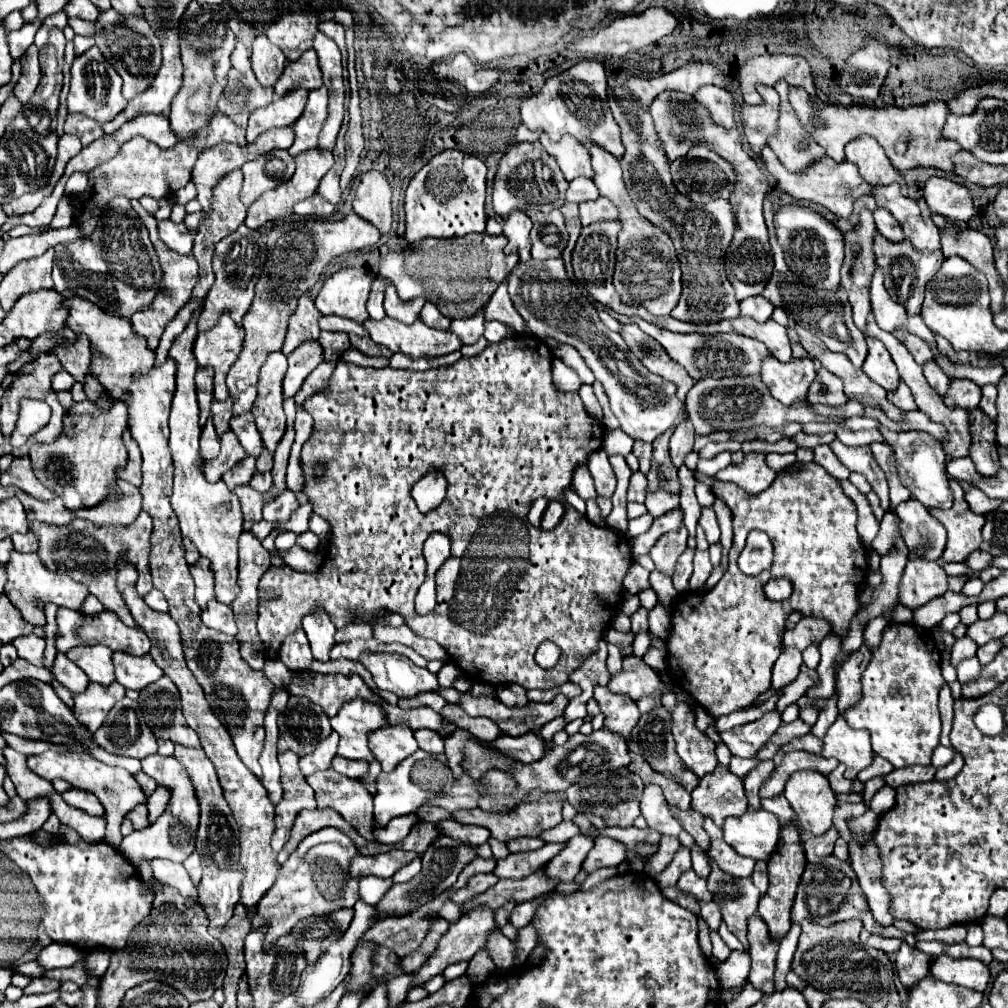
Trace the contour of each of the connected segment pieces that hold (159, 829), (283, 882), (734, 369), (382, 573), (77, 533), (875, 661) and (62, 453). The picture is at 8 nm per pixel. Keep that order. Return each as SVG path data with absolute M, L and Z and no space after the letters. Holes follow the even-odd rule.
M151 754L141 760L141 770L157 780L157 784L171 786L171 802L161 818L145 830L133 832L123 838L119 850L131 860L131 864L139 864L141 858L153 860L153 858L167 858L171 862L185 862L191 852L195 850L195 838L197 838L197 826L199 826L199 804L195 800L195 790L191 788L191 782L187 780L187 774L183 768L179 768L179 762L173 756L159 756Z
M337 828L313 832L299 844L299 848L281 866L273 888L267 890L267 896L263 896L259 908L253 914L249 912L253 928L267 928L263 942L265 952L269 952L277 938L287 934L299 920L311 914L327 914L339 908L349 908L359 900L359 880L351 880L347 876L347 866L357 854L359 852L355 852L355 844Z
M627 318L627 322L639 322L641 328L659 340L663 348L667 348L667 354L681 364L687 374L693 380L703 380L703 378L725 378L725 376L749 376L749 374L759 374L759 360L769 354L767 346L761 342L755 342L753 338L741 336L741 334L679 334L671 332L665 328L659 328L655 324L643 322L639 318Z
M515 336L509 340L503 340L499 344L489 344L481 354L471 356L471 358L461 358L459 362L451 364L451 366L441 366L435 370L427 370L427 372L413 372L413 370L395 370L395 368L363 368L363 366L353 366L353 364L345 364L345 362L337 362L337 368L327 384L327 388L323 388L321 392L309 396L299 408L303 408L305 412L309 412L313 416L313 432L309 436L309 440L303 444L301 450L301 462L303 462L303 470L307 476L307 484L303 488L303 492L309 496L309 502L313 504L315 514L319 514L321 518L325 518L331 524L331 538L327 542L327 552L325 552L325 560L321 564L321 568L313 574L305 574L305 572L295 572L293 568L289 568L287 564L281 566L271 566L265 576L259 582L259 590L273 590L279 594L277 600L269 600L269 602L259 602L259 620L257 620L257 628L259 628L259 636L263 640L263 644L267 646L267 650L271 654L275 654L283 642L285 636L289 636L291 632L295 632L295 628L301 628L301 620L303 616L307 616L307 612L313 612L315 608L323 608L333 624L337 628L343 628L345 624L349 624L349 616L351 614L369 614L369 612L379 612L379 610L387 610L387 612L397 612L405 618L405 624L423 638L431 638L435 642L439 642L447 654L453 658L453 662L457 664L457 668L471 680L471 682L481 682L481 684L519 684L525 690L541 689L546 690L561 686L567 682L569 674L579 668L583 664L583 660L587 656L591 656L591 652L595 652L605 628L611 622L613 610L617 610L617 602L621 602L621 594L623 594L623 576L627 574L633 556L631 556L631 546L629 546L629 538L623 536L621 532L615 532L607 526L595 526L591 524L583 514L579 514L577 510L573 510L567 504L567 516L561 518L561 522L545 532L541 528L535 528L529 524L527 520L527 512L533 504L533 500L537 500L539 496L545 498L563 498L565 494L565 486L571 484L573 480L573 472L577 466L587 464L589 454L593 454L595 450L601 448L603 438L601 438L601 430L599 430L599 420L591 418L589 414L585 414L583 402L579 398L577 392L555 392L553 388L553 380L551 380L551 360L553 360L553 352L551 348L545 344L545 340L537 338L537 336ZM315 462L323 462L325 464L325 474L321 480L315 478L313 474L313 464ZM427 468L439 468L449 486L447 486L447 496L443 500L443 504L437 506L437 510L431 510L427 514L421 514L415 506L415 502L411 500L411 486L415 484L415 480L419 480L419 476L423 476L423 472L427 472ZM483 528L491 528L491 532L503 532L503 544L515 544L515 548L519 548L519 552L523 552L523 572L519 572L519 580L515 580L513 576L507 576L507 570L503 566L503 556L493 556L489 550L485 548L471 548L475 544L475 532L483 532ZM431 532L443 532L449 534L451 544L453 544L453 554L449 556L449 560L443 564L441 570L437 570L437 608L435 612L427 614L427 616L419 616L413 610L413 598L417 588L423 582L423 542L427 540L427 536ZM489 604L507 604L507 608L521 608L523 616L509 616L503 622L497 620L497 608L489 606ZM543 640L551 640L559 646L561 656L559 662L545 670L541 666L537 666L535 662L535 650Z
M141 512L137 520L129 526L97 526L87 520L73 520L69 526L51 526L43 522L31 522L29 530L35 532L39 538L37 556L47 564L53 572L65 572L73 580L79 580L87 584L89 592L107 608L113 610L127 626L137 626L135 620L131 620L129 610L123 604L123 598L119 596L119 590L115 586L115 562L123 556L125 550L129 550L125 556L139 566L139 580L137 590L139 594L147 594L153 588L151 572L149 572L149 536L151 536L151 516L147 512Z
M891 622L883 630L881 644L873 650L873 658L863 672L863 696L859 704L843 712L851 728L871 732L873 750L895 768L913 764L929 766L931 754L939 746L941 718L937 696L945 684L939 664L941 652L929 630L917 624Z
M89 400L75 402L63 414L61 436L53 444L33 444L29 450L29 458L31 458L33 472L35 472L37 480L45 488L49 488L55 496L59 496L67 510L99 506L111 494L109 488L115 488L117 470L125 468L125 464L127 464L127 448L125 448L123 438L121 438L125 428L127 428L127 406L125 406L125 402L115 402L109 412L103 412L99 406L91 404Z

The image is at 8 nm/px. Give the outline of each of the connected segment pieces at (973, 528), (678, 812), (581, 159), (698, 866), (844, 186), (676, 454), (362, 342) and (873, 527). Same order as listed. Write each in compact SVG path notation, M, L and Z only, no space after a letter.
M949 480L953 492L953 508L949 510L931 510L931 514L945 526L949 540L943 554L943 562L963 562L973 550L979 548L981 528L985 516L971 512L969 504L963 498L963 490L957 480Z
M671 808L671 814L677 818L677 822L681 824L681 828L687 830L693 836L693 840L703 850L709 848L709 836L703 830L703 814L695 812L695 810L681 810L681 808Z
M543 134L541 144L545 146L545 150L551 156L555 156L555 160L557 160L561 172L565 174L567 182L571 182L573 178L579 178L579 176L585 176L585 178L595 176L587 148L579 140L575 140L573 136L563 136L563 140L551 142L547 138L547 134Z
M693 844L693 848L691 848L691 858L693 858L693 870L695 870L701 878L707 878L709 872L711 872L709 858L707 858L707 854L705 854L697 844Z
M765 146L759 154L765 170L775 178L777 186L797 198L797 200L809 200L809 202L815 202L815 204L821 204L825 206L827 210L831 210L833 214L837 216L849 216L851 210L853 210L853 202L855 198L863 196L863 194L871 194L871 186L865 184L865 182L859 182L859 172L855 168L855 164L843 160L843 162L833 162L829 156L823 156L819 158L815 164L811 164L809 168L801 170L801 172L789 172L787 168L783 168L783 164L779 164L779 158L775 156L775 152Z
M685 420L685 424L679 424L675 428L675 432L671 434L669 452L671 452L671 460L677 468L683 466L685 456L693 450L693 438L695 438L695 430L693 430L693 424L689 420Z
M353 334L351 336L351 344L353 344L353 348L357 348L359 352L363 352L367 356L385 356L385 358L391 358L391 354L393 354L391 350L375 344L369 336L357 336L357 334Z
M837 480L839 486L843 488L843 492L855 502L857 506L857 514L859 514L859 520L857 520L857 532L863 540L865 546L871 546L873 538L877 536L877 530L879 530L879 522L875 520L871 508L869 508L869 502L864 494L859 492L849 480Z

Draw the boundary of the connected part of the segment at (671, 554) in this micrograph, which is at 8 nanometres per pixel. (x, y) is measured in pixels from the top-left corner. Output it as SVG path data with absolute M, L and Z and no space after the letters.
M682 525L677 532L669 532L667 536L661 536L659 544L655 544L655 548L651 548L649 556L655 562L657 570L663 572L665 576L673 576L675 562L687 548L687 536L689 536L687 529Z

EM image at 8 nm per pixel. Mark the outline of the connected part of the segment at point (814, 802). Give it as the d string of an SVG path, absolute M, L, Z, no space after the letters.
M815 770L795 772L787 780L783 796L789 800L797 814L797 822L805 828L805 832L821 836L833 826L833 810L837 800L829 780L823 774Z

